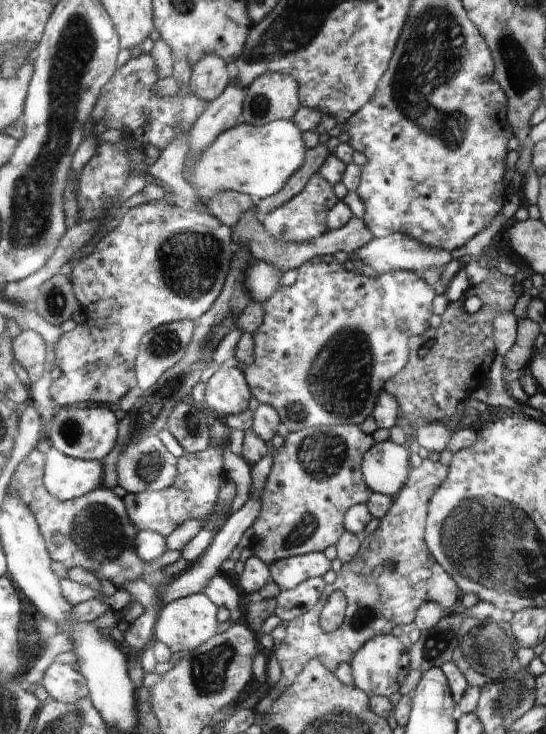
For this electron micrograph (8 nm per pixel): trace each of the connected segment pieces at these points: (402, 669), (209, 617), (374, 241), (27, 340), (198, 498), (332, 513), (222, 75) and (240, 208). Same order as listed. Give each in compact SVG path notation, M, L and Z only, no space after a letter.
M378 634L371 638L360 650L350 663L352 670L352 678L354 678L354 685L365 692L369 696L386 696L392 695L396 692L402 682L408 676L408 670L411 669L408 664L408 654L404 644L398 640L398 637L392 634Z
M203 592L170 601L170 604L166 604L158 614L157 625L154 628L156 638L164 646L169 646L173 654L197 649L216 634L219 624L216 622L216 605L217 603Z
M402 233L371 238L366 246L358 248L355 253L363 266L368 266L368 268L376 270L378 274L384 274L390 271L410 271L420 274L424 270L430 270L430 268L444 270L452 258L458 257L457 252L428 248L422 242L418 242L418 240L414 240L414 238L410 238L410 236Z
M21 330L12 342L13 351L17 362L29 373L33 383L44 376L46 362L48 362L48 344L39 330Z
M214 444L200 454L184 454L178 460L177 481L168 489L140 494L127 493L123 501L128 508L130 520L140 532L148 530L165 537L186 520L206 520L214 510L220 486L226 483L222 468L222 450Z
M355 424L315 426L288 434L273 455L273 465L261 494L262 508L252 525L254 536L251 546L264 564L270 565L284 558L323 552L328 546L336 545L345 534L344 518L348 510L358 503L368 502L373 496L370 487L366 486L361 465L365 454L374 444L376 443L372 435L365 434Z
M208 54L191 68L190 89L204 102L216 100L231 82L226 62L217 54Z
M228 191L222 192L218 197L214 196L205 203L210 214L214 214L220 222L232 228L244 212L254 207L255 202L247 194Z

